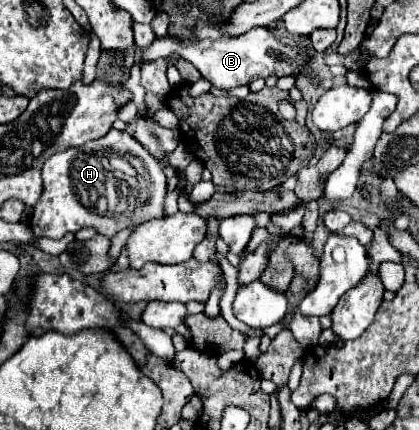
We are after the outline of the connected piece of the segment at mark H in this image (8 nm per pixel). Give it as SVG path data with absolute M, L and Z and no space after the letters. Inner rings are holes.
M112 129L102 139L52 155L44 163L42 179L44 179L44 191L40 201L34 205L34 215L30 221L30 229L34 231L36 237L60 239L68 231L76 233L82 227L96 227L102 235L114 237L120 229L126 227L126 223L136 225L136 223L144 223L164 215L162 209L164 209L164 197L166 197L166 177L162 173L162 167L148 149L144 149L138 141L134 141L134 135L128 131ZM108 187L110 191L116 191L114 207L112 207L112 195L108 195Z

